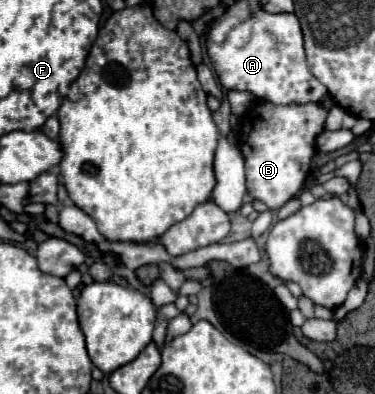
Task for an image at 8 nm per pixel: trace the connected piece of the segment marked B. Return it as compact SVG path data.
M255 102L253 108L241 116L239 150L245 158L247 192L253 200L265 202L271 210L279 210L303 186L311 172L311 158L315 154L315 136L325 128L327 110L321 104L271 104Z

